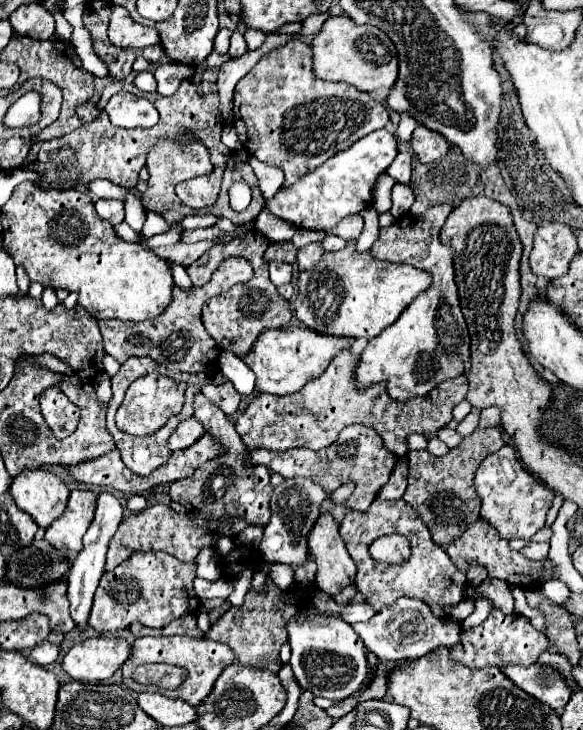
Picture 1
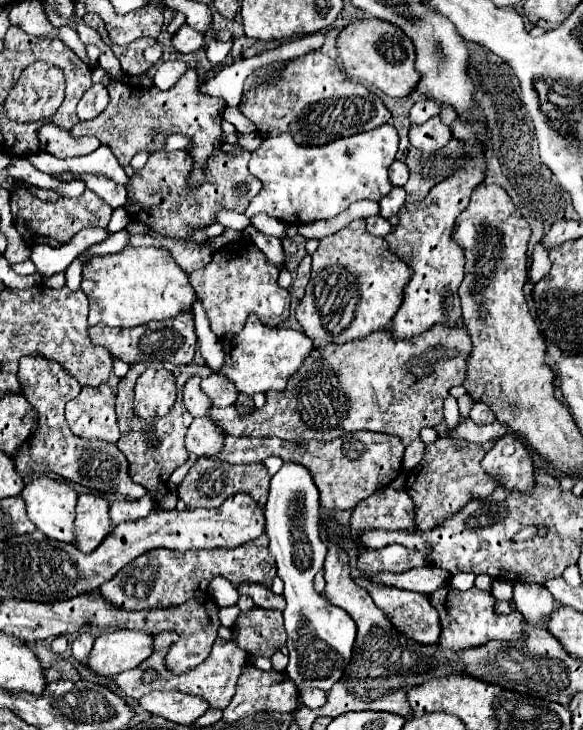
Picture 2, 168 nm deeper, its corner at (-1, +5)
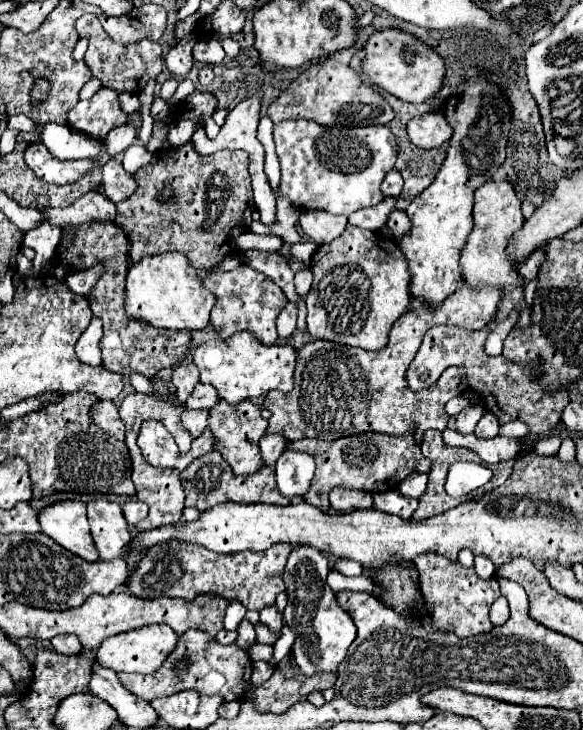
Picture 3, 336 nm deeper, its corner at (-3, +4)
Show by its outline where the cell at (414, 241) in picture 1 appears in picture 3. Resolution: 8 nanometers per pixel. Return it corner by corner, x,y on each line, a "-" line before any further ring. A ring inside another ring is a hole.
485,80
463,82
445,102
445,118
451,122
453,138
435,182
415,196
405,210
411,220
411,230
399,238
399,248
409,262
411,296
427,308
439,308
449,298
457,284
463,282
459,254
473,230
473,192
483,186
503,164
509,138
509,106
501,90

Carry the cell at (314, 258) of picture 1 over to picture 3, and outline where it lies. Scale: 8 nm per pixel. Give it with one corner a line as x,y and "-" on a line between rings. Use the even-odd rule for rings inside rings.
289,302
289,304
281,310
281,314
279,314
279,318
277,318
277,332
279,332
281,338
287,338
287,336
291,336
291,334
295,332
297,310
299,310
297,302

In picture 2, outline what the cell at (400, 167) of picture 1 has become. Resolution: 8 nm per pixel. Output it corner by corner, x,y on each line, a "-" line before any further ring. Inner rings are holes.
395,161
389,169
389,181
393,187
403,187
407,183
407,177
409,177
409,171
407,171
407,165
401,163
401,161

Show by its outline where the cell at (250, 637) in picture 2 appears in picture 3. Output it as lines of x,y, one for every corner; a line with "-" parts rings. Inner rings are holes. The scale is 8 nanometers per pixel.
261,622
255,624
255,632
257,632
257,638
255,638
257,644
271,644
271,646
273,646
273,644
281,638
281,632
275,634
275,632
269,630
269,626
265,626
265,624
261,624

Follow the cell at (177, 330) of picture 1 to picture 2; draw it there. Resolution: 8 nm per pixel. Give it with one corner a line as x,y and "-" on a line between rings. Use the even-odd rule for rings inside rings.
185,311
175,319
167,321
153,321
149,325
133,327
133,329
117,329
107,325
95,325
89,329
89,337
93,343
105,347
115,359
123,363
139,363
139,361
169,361
175,365
189,365
195,355
195,327
193,327
193,313

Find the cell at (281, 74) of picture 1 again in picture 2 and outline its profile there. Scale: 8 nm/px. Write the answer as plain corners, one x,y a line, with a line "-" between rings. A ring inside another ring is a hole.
321,51
291,61
275,83
251,89
241,97
239,111
257,125
263,139
291,133
303,145
325,145
339,137
371,131
391,119
389,109
375,93
345,77
341,65

